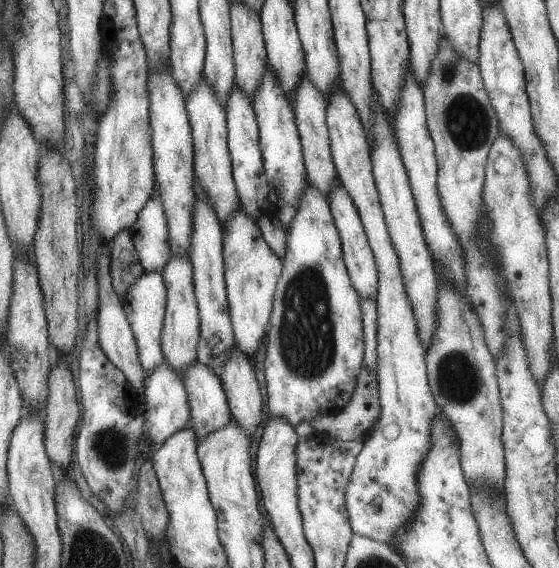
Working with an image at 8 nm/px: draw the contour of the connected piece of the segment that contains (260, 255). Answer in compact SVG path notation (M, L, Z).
M238 208L231 214L222 227L226 300L235 348L239 348L249 360L253 361L261 338L268 329L274 288L282 271L282 262L265 244L257 223L245 214L243 208Z

